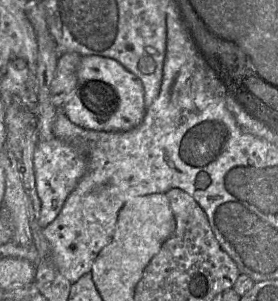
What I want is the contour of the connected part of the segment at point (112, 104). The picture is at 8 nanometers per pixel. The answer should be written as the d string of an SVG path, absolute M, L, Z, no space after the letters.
M81 57L76 88L62 107L69 120L85 129L103 132L126 132L138 127L146 114L141 80L112 58Z

